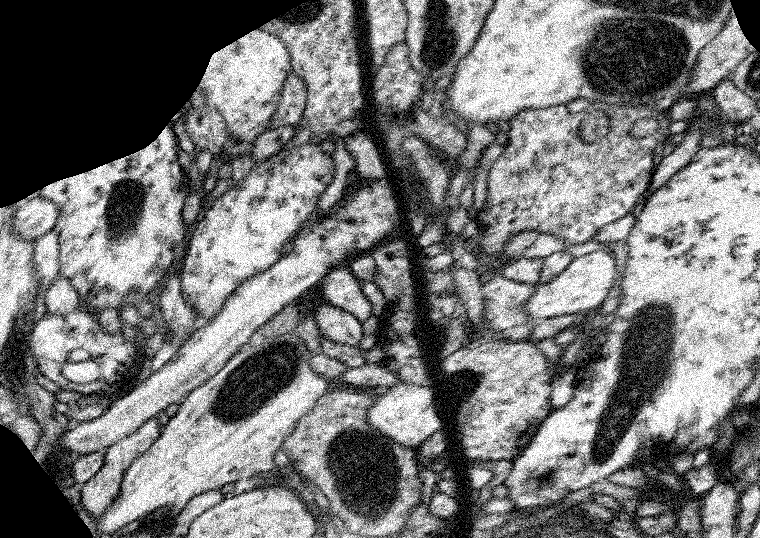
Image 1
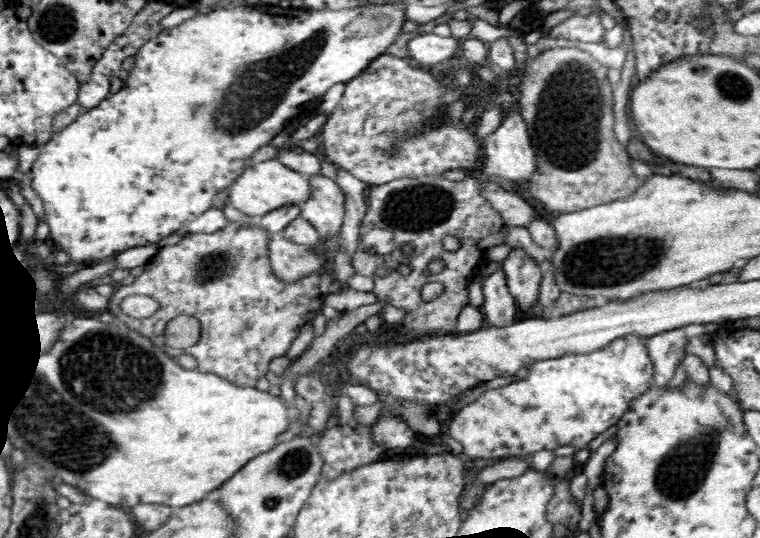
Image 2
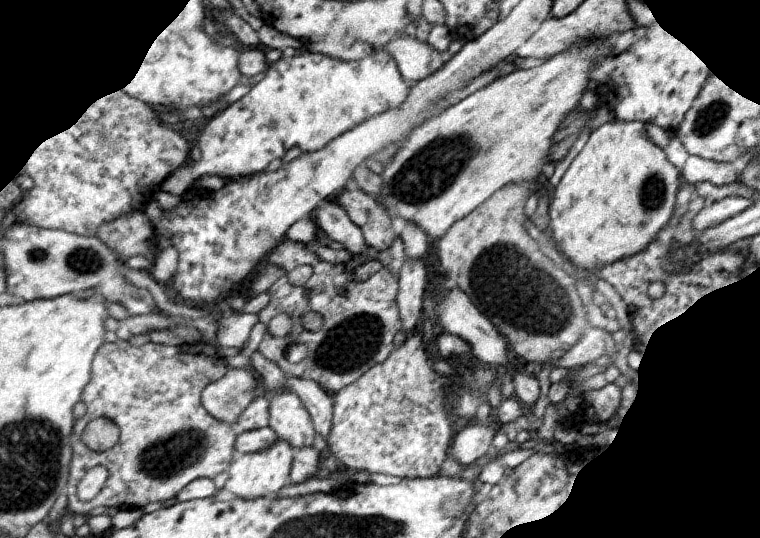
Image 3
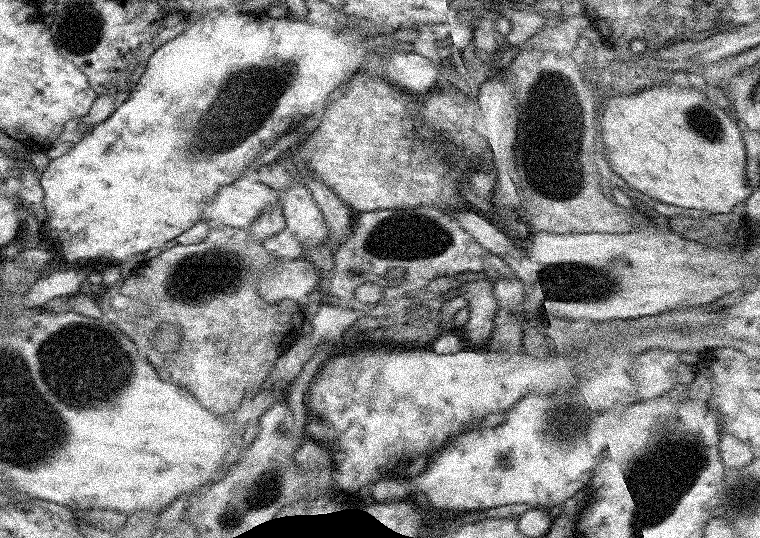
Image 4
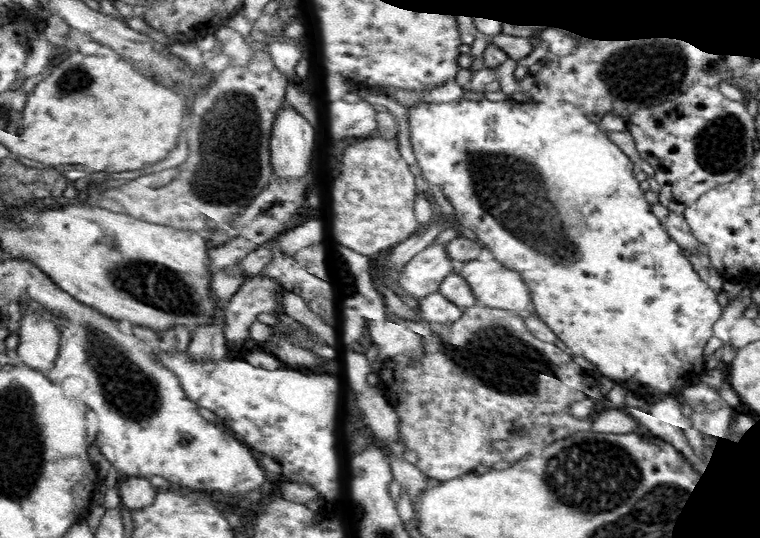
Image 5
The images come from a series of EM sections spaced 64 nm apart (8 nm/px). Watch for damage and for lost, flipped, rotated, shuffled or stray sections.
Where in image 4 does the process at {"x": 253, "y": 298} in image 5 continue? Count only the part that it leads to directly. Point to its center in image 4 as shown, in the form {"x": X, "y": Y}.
{"x": 478, "y": 291}

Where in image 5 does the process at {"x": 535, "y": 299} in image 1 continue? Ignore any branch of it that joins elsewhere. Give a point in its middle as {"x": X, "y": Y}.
{"x": 496, "y": 287}

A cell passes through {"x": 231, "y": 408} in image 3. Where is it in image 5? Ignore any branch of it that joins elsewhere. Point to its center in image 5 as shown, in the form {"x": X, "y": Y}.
{"x": 390, "y": 332}

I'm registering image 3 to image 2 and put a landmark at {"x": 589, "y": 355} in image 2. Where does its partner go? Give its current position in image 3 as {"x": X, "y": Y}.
{"x": 355, "y": 117}

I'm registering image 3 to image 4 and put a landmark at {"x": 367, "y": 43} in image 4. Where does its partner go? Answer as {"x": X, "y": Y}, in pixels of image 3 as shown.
{"x": 456, "y": 490}

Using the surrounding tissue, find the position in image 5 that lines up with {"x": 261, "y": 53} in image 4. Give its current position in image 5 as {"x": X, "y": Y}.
{"x": 501, "y": 137}

